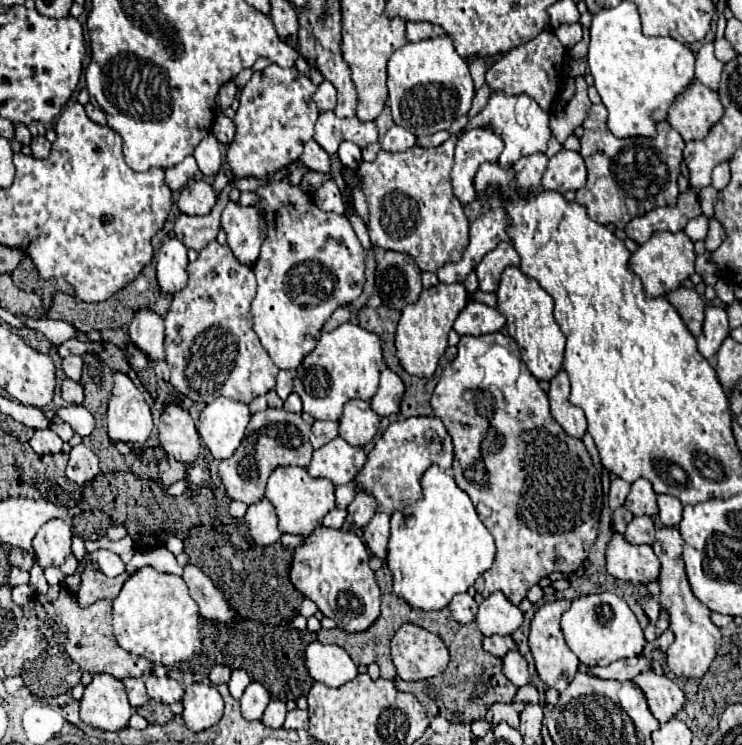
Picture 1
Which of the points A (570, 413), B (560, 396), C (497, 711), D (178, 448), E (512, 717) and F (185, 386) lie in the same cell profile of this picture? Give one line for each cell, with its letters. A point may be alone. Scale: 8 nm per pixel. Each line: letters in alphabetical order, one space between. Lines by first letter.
A B
C E
D
F

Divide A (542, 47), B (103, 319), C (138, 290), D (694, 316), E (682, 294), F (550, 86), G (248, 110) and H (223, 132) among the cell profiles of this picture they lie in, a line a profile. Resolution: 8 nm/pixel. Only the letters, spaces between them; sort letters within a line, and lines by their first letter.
A F
B C
D E
G
H

